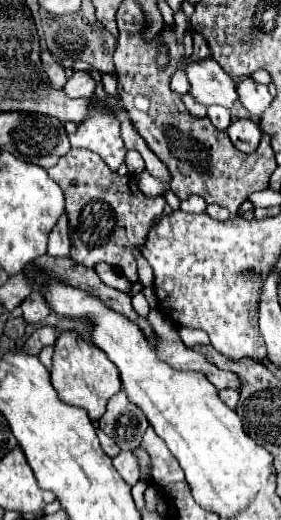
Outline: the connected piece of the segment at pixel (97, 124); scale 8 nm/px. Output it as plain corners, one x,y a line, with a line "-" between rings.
86,69
94,81
96,81
96,89
94,93
90,95
90,111
86,115
86,119
82,123
78,123
78,129
76,133
68,135
68,141
70,141
70,147
82,147
82,149
90,149
94,153
98,153
104,163
112,169
112,171
118,171
118,167
124,163
124,155
126,155
126,149
124,149
124,141
120,137
120,119
114,115
114,109
110,107
108,103
108,93
102,89
102,81
100,81
100,73
96,69

